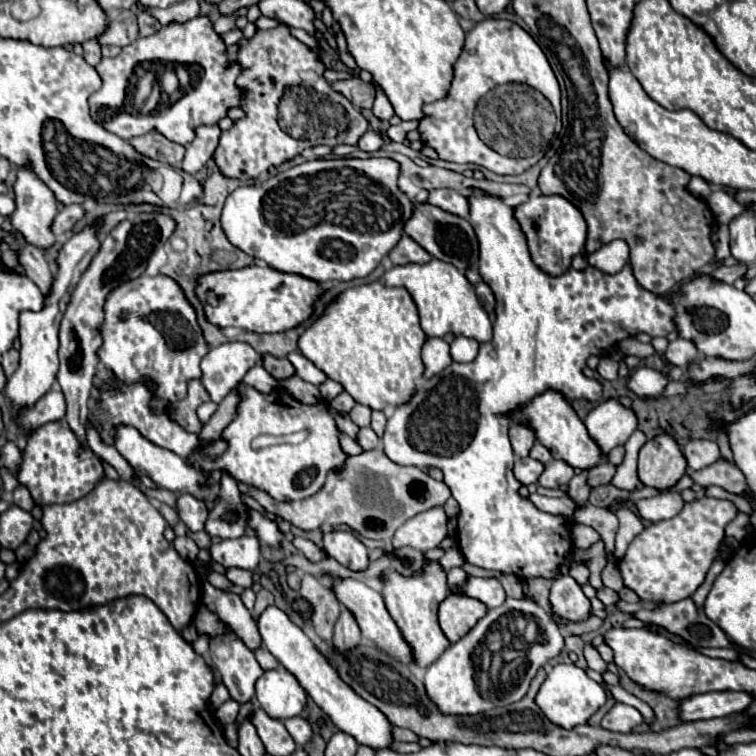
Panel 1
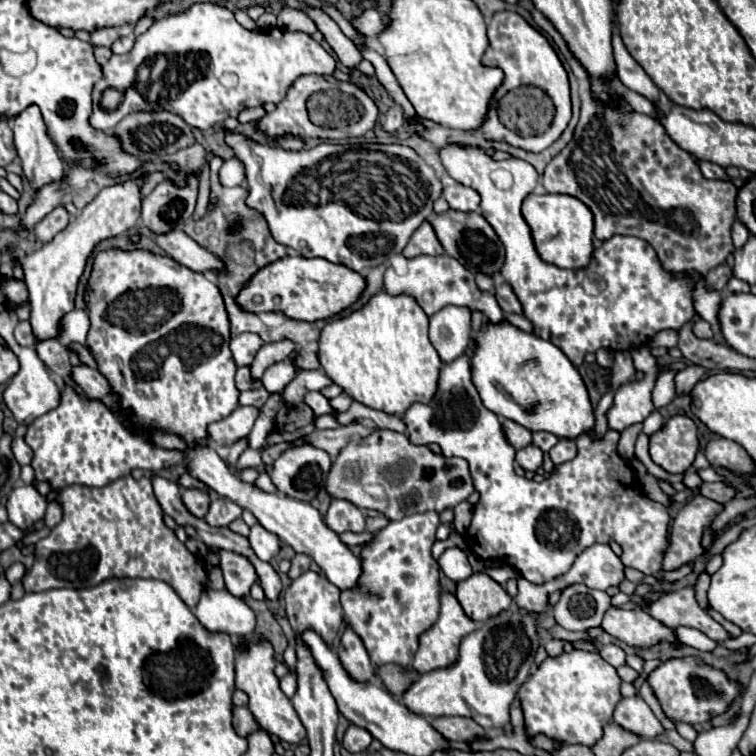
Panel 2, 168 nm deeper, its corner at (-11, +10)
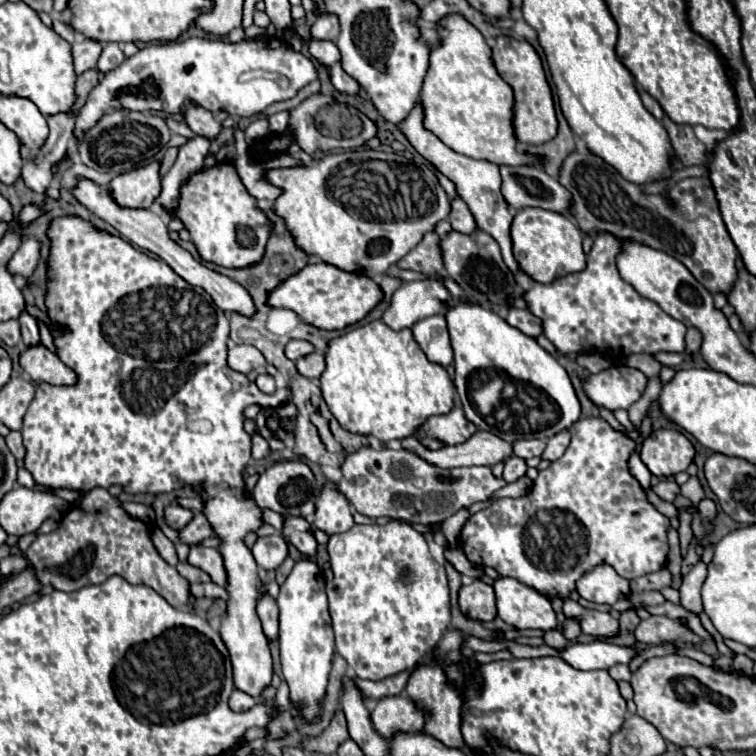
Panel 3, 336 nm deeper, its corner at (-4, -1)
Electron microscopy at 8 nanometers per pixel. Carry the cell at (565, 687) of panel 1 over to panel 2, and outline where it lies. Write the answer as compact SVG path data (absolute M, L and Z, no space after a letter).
M571 650L557 658L547 658L519 688L527 734L545 734L563 744L591 746L603 736L603 726L611 722L615 704L621 700L621 678L597 652Z

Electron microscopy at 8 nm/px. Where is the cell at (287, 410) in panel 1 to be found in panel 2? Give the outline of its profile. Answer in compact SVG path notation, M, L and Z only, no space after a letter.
M313 444L291 446L275 460L271 480L281 494L311 502L323 488L329 468L331 458L325 450Z

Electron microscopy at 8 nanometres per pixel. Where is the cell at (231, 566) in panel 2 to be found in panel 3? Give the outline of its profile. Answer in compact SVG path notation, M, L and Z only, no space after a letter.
M192 545L190 547L190 557L188 563L206 571L214 583L218 585L226 585L226 571L224 571L224 563L222 563L222 555L218 549L212 547L204 547L204 545Z

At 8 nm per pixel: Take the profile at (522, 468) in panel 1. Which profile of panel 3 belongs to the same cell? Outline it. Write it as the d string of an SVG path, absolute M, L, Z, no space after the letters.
M512 455L506 463L504 463L504 473L502 473L502 479L506 481L506 483L512 483L512 481L516 481L516 479L520 479L524 473L526 473L526 463L520 459L520 457L516 457L516 455Z

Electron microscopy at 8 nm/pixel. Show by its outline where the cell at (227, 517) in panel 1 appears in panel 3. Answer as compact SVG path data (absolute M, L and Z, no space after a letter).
M194 509L194 517L192 521L178 531L178 539L180 543L186 543L186 545L194 545L194 543L200 543L204 541L206 537L212 535L212 527L208 523L208 519L204 519L204 515L200 511Z

